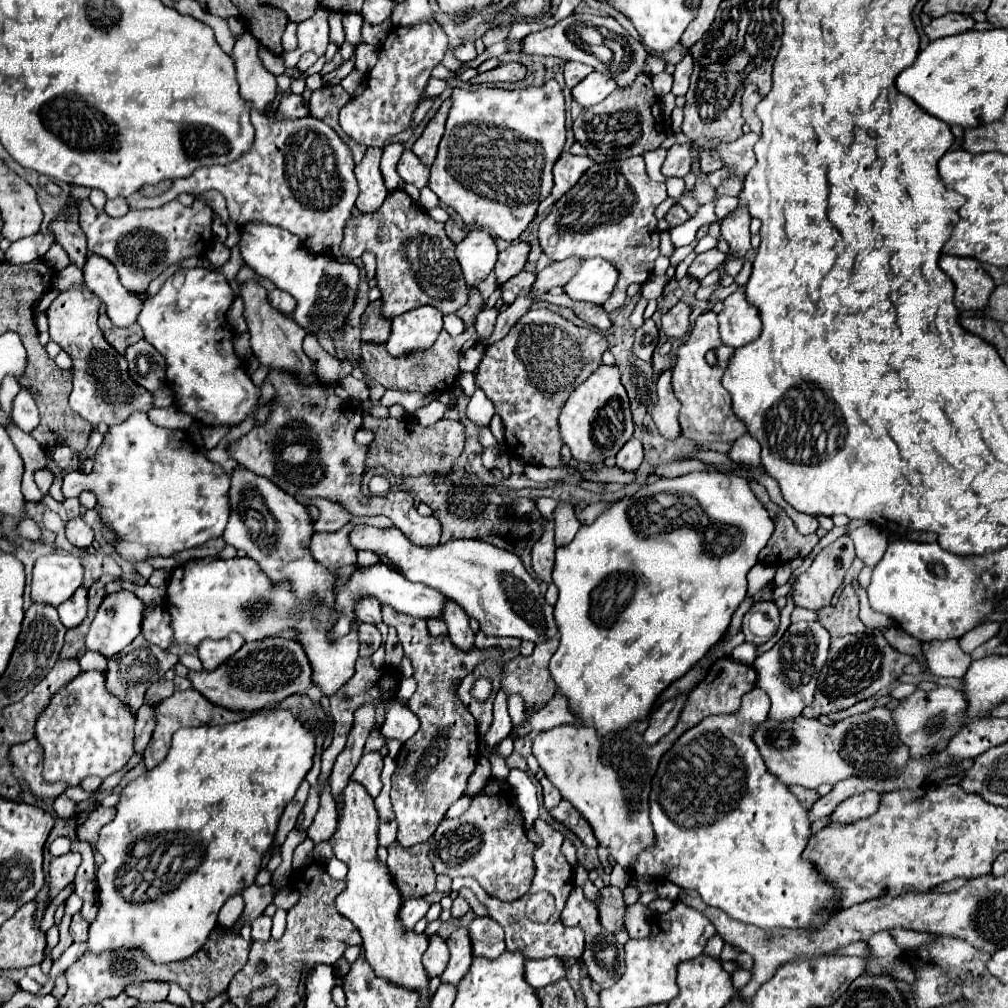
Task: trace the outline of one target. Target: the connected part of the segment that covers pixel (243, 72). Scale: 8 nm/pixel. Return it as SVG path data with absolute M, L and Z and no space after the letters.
M248 31L236 39L234 45L234 63L240 85L240 95L244 101L250 101L254 109L264 113L264 107L276 97L276 77L268 73L258 55L258 39Z

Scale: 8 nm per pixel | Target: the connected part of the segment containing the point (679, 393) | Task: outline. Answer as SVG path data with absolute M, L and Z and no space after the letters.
M704 313L696 319L696 325L694 329L688 333L688 339L676 349L676 363L672 367L672 389L674 389L674 395L678 397L678 401L682 403L680 407L680 429L682 429L682 435L694 443L712 443L712 441L736 441L738 437L742 437L746 433L746 425L736 419L736 415L732 413L732 407L730 407L730 395L728 391L720 385L720 377L722 377L722 371L726 369L726 363L730 361L730 355L734 353L732 347L728 345L722 345L722 339L720 339L720 333L718 333L718 321L716 321L716 313Z

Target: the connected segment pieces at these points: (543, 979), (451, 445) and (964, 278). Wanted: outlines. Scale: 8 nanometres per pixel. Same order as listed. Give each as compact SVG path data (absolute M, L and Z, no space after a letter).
M550 957L550 959L528 959L524 963L524 979L534 989L546 987L548 983L554 983L558 979L564 979L566 971L568 969L560 963L558 957Z
M370 415L364 417L366 429L372 429L376 439L370 445L370 455L366 469L372 469L376 465L384 467L386 471L392 471L396 477L418 477L422 473L448 473L454 467L454 461L460 457L464 449L464 427L458 421L440 419L430 427L418 425L414 419L374 419Z
M942 255L942 271L954 281L954 305L958 311L976 311L994 291L992 277L976 259Z

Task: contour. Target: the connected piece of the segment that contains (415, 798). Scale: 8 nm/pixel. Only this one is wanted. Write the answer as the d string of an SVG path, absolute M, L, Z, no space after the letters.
M382 605L382 621L398 631L404 655L412 661L414 679L418 689L410 697L410 711L420 719L420 729L408 739L398 757L396 771L392 775L392 807L398 819L396 841L402 847L426 843L434 835L438 823L444 819L448 807L462 797L468 777L478 761L478 723L454 695L456 683L460 683L482 659L500 659L502 651L458 651L448 635L432 637L426 629L426 621L410 615L396 613L392 607Z

